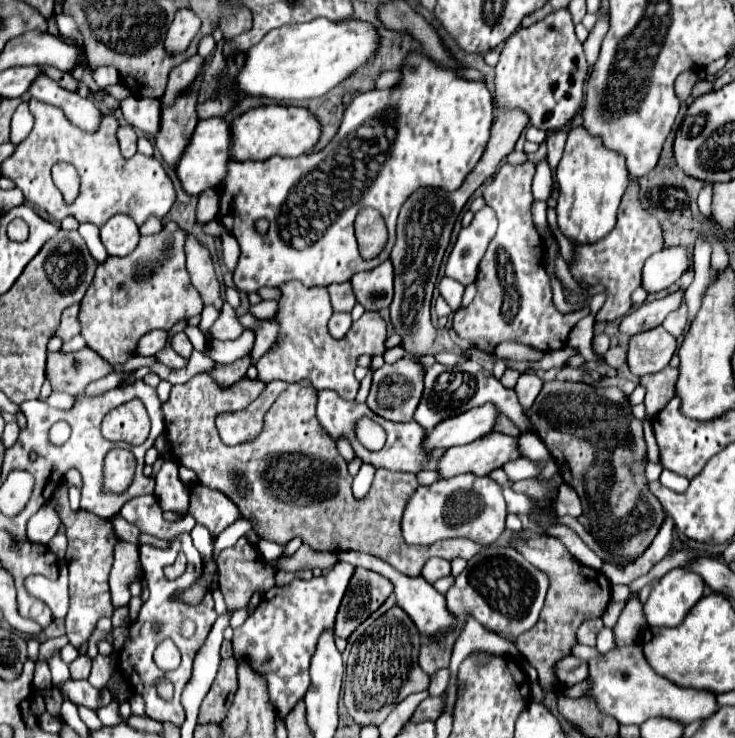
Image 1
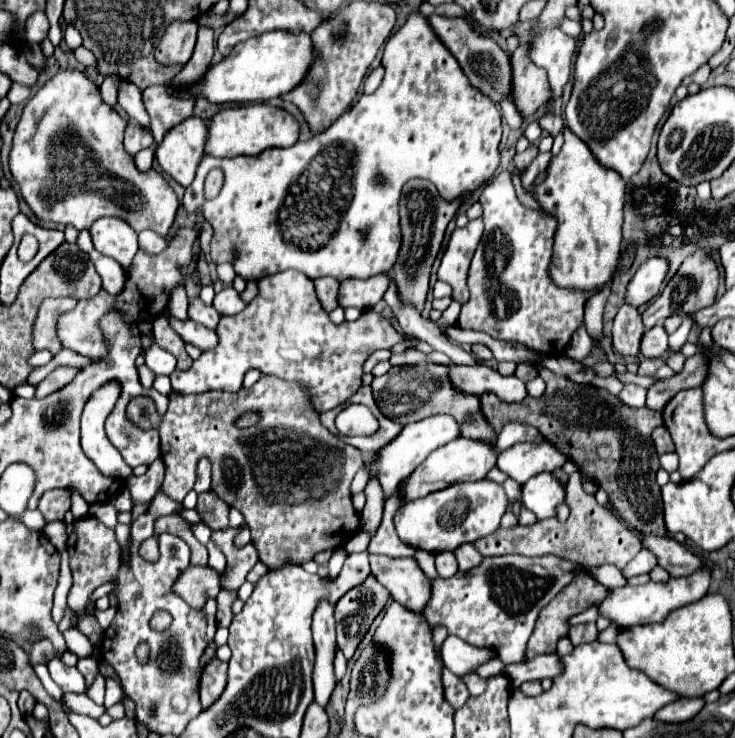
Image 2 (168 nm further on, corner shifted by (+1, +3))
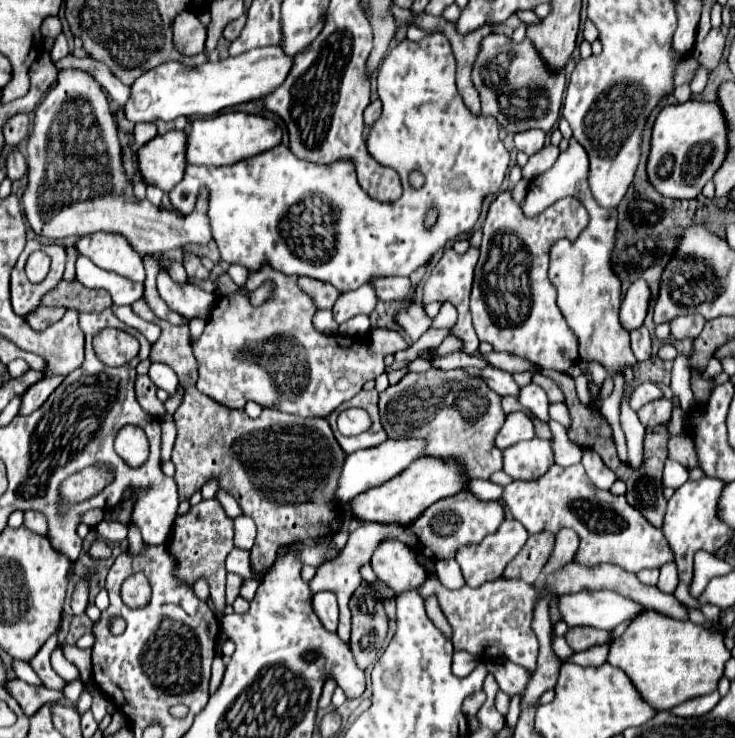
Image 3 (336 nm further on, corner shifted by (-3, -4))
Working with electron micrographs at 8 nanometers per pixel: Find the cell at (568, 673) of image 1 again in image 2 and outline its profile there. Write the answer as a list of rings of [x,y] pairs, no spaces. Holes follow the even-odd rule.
[[[537,655],[533,659],[525,659],[521,663],[513,663],[505,667],[505,675],[509,675],[509,681],[513,683],[513,687],[519,687],[525,681],[533,681],[533,679],[553,679],[563,671],[561,659],[559,655]]]

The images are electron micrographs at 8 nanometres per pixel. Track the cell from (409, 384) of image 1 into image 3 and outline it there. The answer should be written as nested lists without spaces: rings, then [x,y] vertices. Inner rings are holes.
[[[431,368],[423,374],[409,372],[405,374],[395,386],[389,386],[379,394],[379,414],[381,424],[389,438],[427,438],[429,456],[455,456],[459,462],[465,462],[465,470],[473,474],[473,478],[489,478],[493,472],[501,470],[501,450],[495,446],[495,436],[499,434],[505,414],[501,410],[501,396],[489,390],[481,378],[471,378],[463,370],[437,370]]]

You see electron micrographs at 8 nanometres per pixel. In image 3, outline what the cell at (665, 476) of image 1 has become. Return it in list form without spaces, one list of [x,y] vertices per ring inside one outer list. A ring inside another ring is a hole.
[[[667,460],[663,469],[663,487],[677,489],[687,482],[687,468],[679,462]]]

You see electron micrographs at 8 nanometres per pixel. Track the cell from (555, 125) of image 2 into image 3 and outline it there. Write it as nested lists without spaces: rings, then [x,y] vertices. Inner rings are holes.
[[[489,34],[481,40],[471,78],[481,98],[481,112],[497,118],[497,122],[509,132],[523,132],[531,128],[549,132],[555,128],[565,90],[565,74],[553,78],[549,70],[541,66],[541,58],[537,58],[529,40],[515,44],[505,34]]]

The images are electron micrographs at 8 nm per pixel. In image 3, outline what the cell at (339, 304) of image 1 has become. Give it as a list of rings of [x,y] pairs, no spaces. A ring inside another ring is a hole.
[[[299,278],[301,290],[309,292],[311,298],[317,302],[317,308],[321,310],[331,310],[335,300],[339,298],[339,290],[327,282],[313,280],[313,278]]]

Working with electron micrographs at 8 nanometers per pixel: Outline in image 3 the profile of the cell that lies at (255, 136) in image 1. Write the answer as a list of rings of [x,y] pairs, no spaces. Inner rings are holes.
[[[227,112],[227,114],[217,114],[211,118],[201,118],[193,122],[193,128],[189,132],[187,162],[201,164],[201,166],[235,164],[243,158],[251,158],[265,150],[271,150],[273,146],[279,146],[281,138],[283,138],[283,130],[271,118],[263,118],[257,114]]]

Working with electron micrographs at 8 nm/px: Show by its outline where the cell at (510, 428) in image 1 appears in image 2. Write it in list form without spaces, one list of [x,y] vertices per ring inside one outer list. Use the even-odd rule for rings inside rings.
[[[541,369],[539,373],[547,383],[547,391],[541,399],[527,397],[521,403],[505,403],[493,393],[481,395],[481,409],[487,421],[497,433],[507,421],[521,421],[537,427],[539,433],[557,447],[557,451],[579,463],[583,473],[597,479],[599,487],[607,491],[619,519],[635,531],[665,535],[661,487],[655,481],[659,457],[651,439],[653,429],[663,425],[661,411],[627,407],[607,389],[573,383],[547,369]]]

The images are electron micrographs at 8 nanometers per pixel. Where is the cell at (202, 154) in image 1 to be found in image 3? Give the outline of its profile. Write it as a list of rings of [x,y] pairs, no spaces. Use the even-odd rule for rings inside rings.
[[[183,130],[155,136],[137,150],[139,170],[145,182],[155,182],[163,192],[171,192],[185,176],[187,134]]]

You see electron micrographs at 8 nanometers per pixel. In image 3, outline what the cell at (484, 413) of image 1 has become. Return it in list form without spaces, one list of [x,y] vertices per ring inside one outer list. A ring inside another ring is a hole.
[[[399,438],[399,440],[385,440],[379,446],[357,450],[355,454],[349,454],[345,460],[343,472],[341,472],[341,482],[337,488],[337,502],[345,504],[357,494],[389,482],[391,478],[399,476],[405,468],[409,468],[417,458],[421,458],[425,450],[427,450],[427,442],[421,438]]]

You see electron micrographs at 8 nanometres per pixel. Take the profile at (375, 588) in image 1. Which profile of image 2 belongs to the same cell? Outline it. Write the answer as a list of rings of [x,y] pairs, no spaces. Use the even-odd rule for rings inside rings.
[[[369,575],[361,585],[347,591],[335,607],[337,619],[337,647],[347,659],[353,657],[357,645],[369,631],[373,619],[389,601],[389,591]]]

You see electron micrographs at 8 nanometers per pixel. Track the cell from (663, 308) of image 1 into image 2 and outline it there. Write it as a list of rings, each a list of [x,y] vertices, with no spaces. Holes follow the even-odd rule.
[[[707,251],[691,253],[681,263],[675,277],[669,281],[669,297],[663,299],[663,295],[659,295],[647,305],[647,309],[643,313],[645,329],[651,329],[653,325],[663,323],[669,315],[687,315],[687,313],[695,313],[695,311],[699,311],[703,307],[713,305],[715,297],[717,297],[717,287],[719,287],[719,269],[717,269],[715,259]]]

